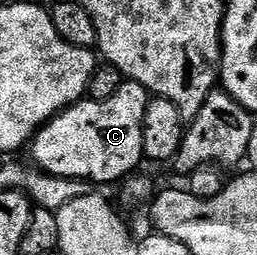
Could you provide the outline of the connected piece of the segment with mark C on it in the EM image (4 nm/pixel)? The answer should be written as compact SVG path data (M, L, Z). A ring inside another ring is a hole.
M126 80L106 101L82 99L76 105L70 105L62 113L52 117L47 124L41 126L33 135L31 150L33 161L38 170L55 177L92 183L97 187L109 185L112 181L124 182L134 172L137 164L142 164L143 151L143 119L149 106L151 95L139 83Z

